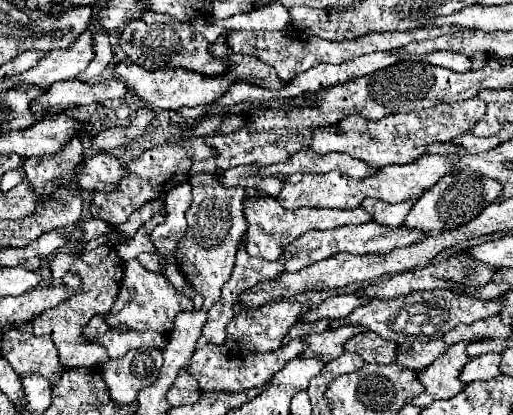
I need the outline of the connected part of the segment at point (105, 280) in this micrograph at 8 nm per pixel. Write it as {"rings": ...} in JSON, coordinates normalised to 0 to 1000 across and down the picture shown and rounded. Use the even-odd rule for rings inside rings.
{"rings":[[[164,528],[160,533],[160,576],[148,586],[148,600],[136,605],[136,610],[113,610],[105,614],[105,624],[94,629],[94,643],[97,643],[97,658],[101,658],[101,682],[105,692],[117,692],[121,672],[129,658],[144,658],[160,672],[160,706],[117,730],[113,740],[97,740],[90,745],[86,754],[62,764],[58,783],[66,793],[66,807],[97,807],[113,851],[117,851],[117,875],[129,884],[129,889],[140,889],[140,884],[183,884],[183,880],[199,880],[211,870],[211,851],[199,831],[175,831],[168,817],[164,817],[164,788],[168,778],[187,759],[187,754],[211,754],[218,749],[222,740],[222,725],[230,716],[230,701],[234,701],[234,677],[238,677],[238,643],[242,643],[242,629],[234,624],[230,605],[226,605],[226,590],[234,581],[250,581],[253,571],[226,571],[226,552],[218,542],[211,542],[207,533],[195,533],[195,528]],[[179,576],[203,576],[203,586],[195,586],[187,600],[179,600],[175,610],[156,610],[172,581]]]}

